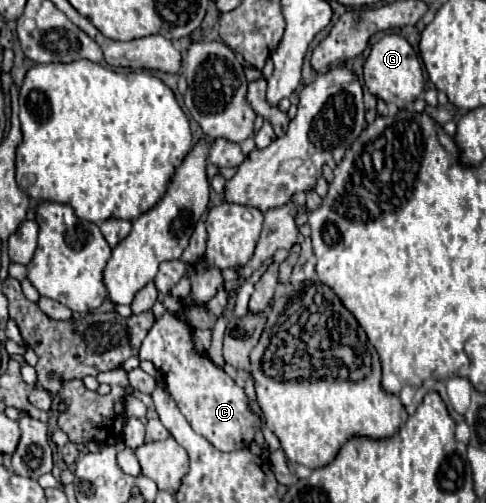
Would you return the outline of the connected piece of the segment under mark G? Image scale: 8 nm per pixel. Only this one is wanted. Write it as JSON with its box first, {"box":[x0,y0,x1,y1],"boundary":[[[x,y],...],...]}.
{"box":[364,35,424,109],"boundary":[[[384,35],[378,43],[374,43],[364,63],[364,83],[372,95],[384,99],[386,103],[394,103],[398,109],[412,103],[424,91],[422,65],[412,45],[400,35]]]}

